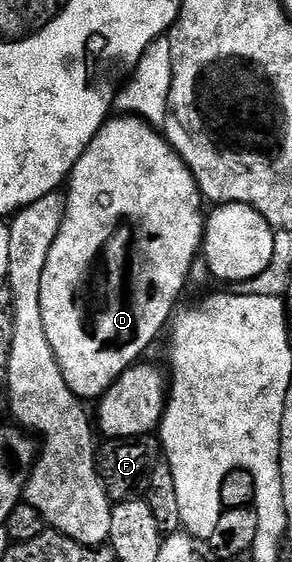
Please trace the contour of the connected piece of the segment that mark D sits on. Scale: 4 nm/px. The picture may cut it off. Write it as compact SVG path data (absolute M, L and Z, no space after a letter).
M109 117L94 136L94 140L90 140L88 151L76 161L76 166L66 183L66 209L62 228L50 248L50 256L46 256L46 272L42 272L42 325L46 327L46 340L50 340L50 348L54 348L54 356L62 368L62 376L77 398L99 399L100 395L106 393L131 366L137 365L143 359L140 357L151 348L152 341L163 330L165 333L177 309L176 301L179 300L180 293L188 282L188 273L191 272L192 265L198 262L198 255L204 244L206 214L205 211L200 211L203 206L206 206L205 199L180 153L168 143L167 137L157 127L151 126L141 118Z

